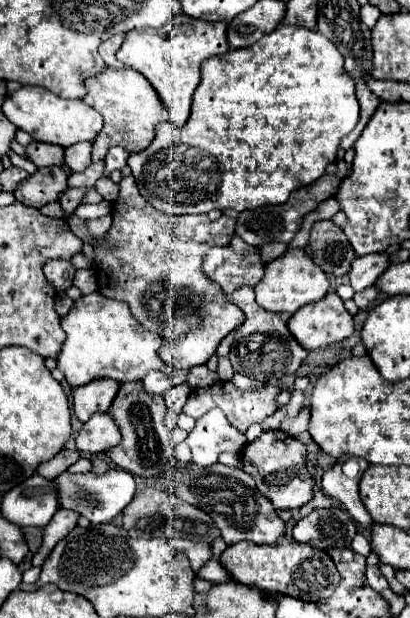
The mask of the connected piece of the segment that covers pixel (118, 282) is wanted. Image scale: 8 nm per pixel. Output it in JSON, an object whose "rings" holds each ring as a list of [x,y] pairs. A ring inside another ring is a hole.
{"rings":[[[132,175],[120,181],[120,195],[112,203],[112,227],[104,235],[112,247],[96,247],[98,291],[126,301],[144,329],[164,337],[160,357],[172,369],[204,365],[218,343],[244,321],[244,313],[202,271],[204,253],[212,247],[228,247],[232,237],[232,217],[210,221],[208,215],[164,215],[142,199]]]}

